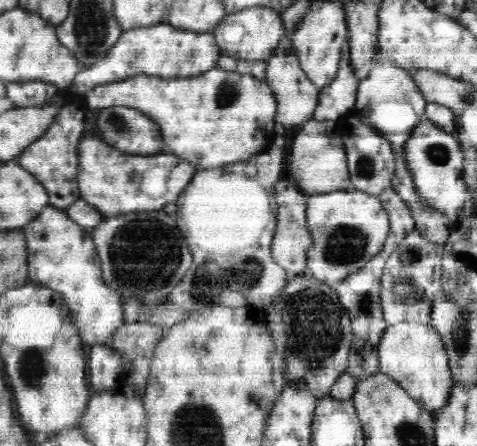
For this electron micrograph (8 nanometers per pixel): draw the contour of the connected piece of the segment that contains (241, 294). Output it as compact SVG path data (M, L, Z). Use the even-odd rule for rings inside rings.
M280 136L276 138L276 144L271 143L264 152L253 155L240 164L226 164L226 166L202 170L194 176L194 180L189 181L184 192L175 201L177 212L174 220L177 221L177 227L193 254L192 266L177 284L175 291L168 294L166 302L158 304L156 308L152 308L152 305L140 304L135 297L122 296L125 323L148 321L167 331L173 325L187 320L191 313L204 307L211 307L213 304L231 308L254 307L261 311L277 304L281 289L288 284L286 271L271 255L271 244L278 224L278 203L274 198L275 184L280 180L284 170L285 148L286 136L284 140Z

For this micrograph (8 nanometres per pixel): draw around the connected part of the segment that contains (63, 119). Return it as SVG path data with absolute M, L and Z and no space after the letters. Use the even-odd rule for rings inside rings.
M66 88L64 92L64 106L60 106L60 112L56 114L56 120L50 124L50 128L46 130L38 140L34 140L28 148L24 149L16 158L17 163L22 168L31 172L40 184L47 188L48 196L50 196L50 206L66 213L66 209L70 204L74 204L80 199L78 176L78 144L80 144L81 134L84 133L84 120L89 112L87 101L84 97Z

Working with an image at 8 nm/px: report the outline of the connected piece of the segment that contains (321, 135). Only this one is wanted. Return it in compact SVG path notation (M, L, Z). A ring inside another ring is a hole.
M314 120L303 123L302 129L294 137L290 151L290 176L296 181L299 190L308 197L320 193L332 192L336 188L351 189L347 152L342 139L334 133L334 120Z

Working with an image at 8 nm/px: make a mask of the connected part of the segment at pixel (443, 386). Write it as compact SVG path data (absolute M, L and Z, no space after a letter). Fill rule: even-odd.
M424 324L389 325L380 339L379 372L395 380L424 410L438 412L450 399L452 377L440 334Z

